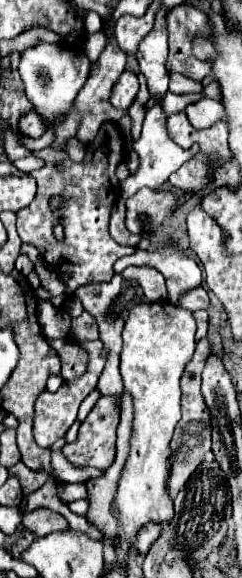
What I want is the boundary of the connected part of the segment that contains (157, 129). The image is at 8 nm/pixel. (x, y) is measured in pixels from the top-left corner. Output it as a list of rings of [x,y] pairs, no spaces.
[[[160,105],[152,107],[146,111],[146,119],[144,119],[144,127],[142,127],[142,135],[140,139],[134,143],[134,151],[138,153],[140,157],[140,167],[134,175],[126,177],[122,183],[120,183],[120,195],[124,199],[128,199],[130,195],[134,195],[140,187],[152,187],[152,189],[158,189],[176,169],[182,167],[182,163],[186,159],[190,159],[192,151],[182,151],[182,147],[178,147],[166,133],[166,113],[162,111]]]

